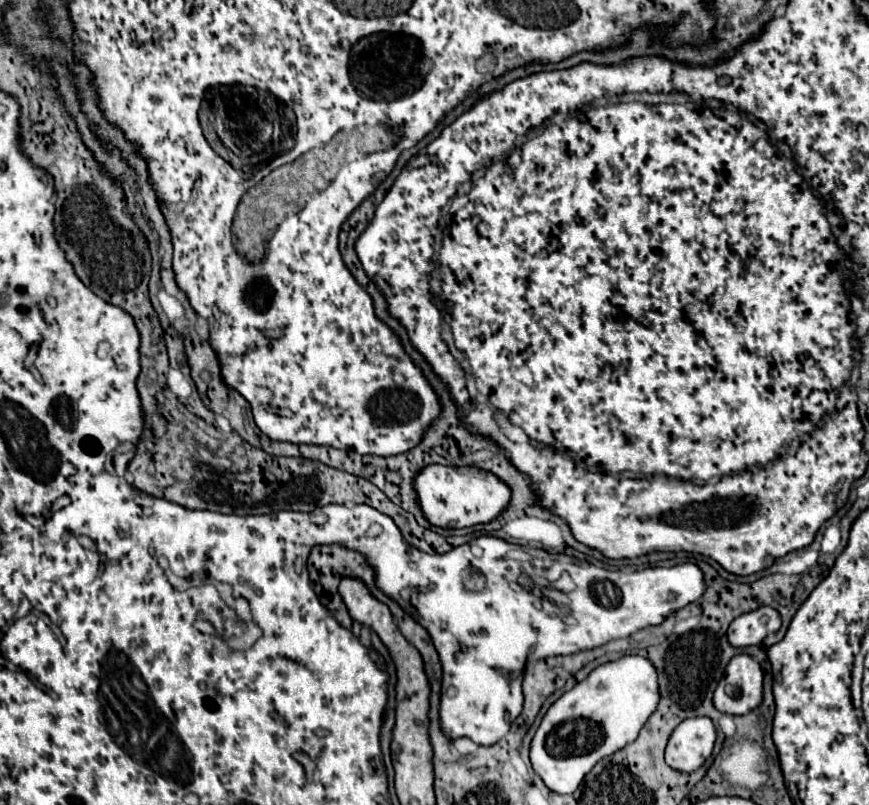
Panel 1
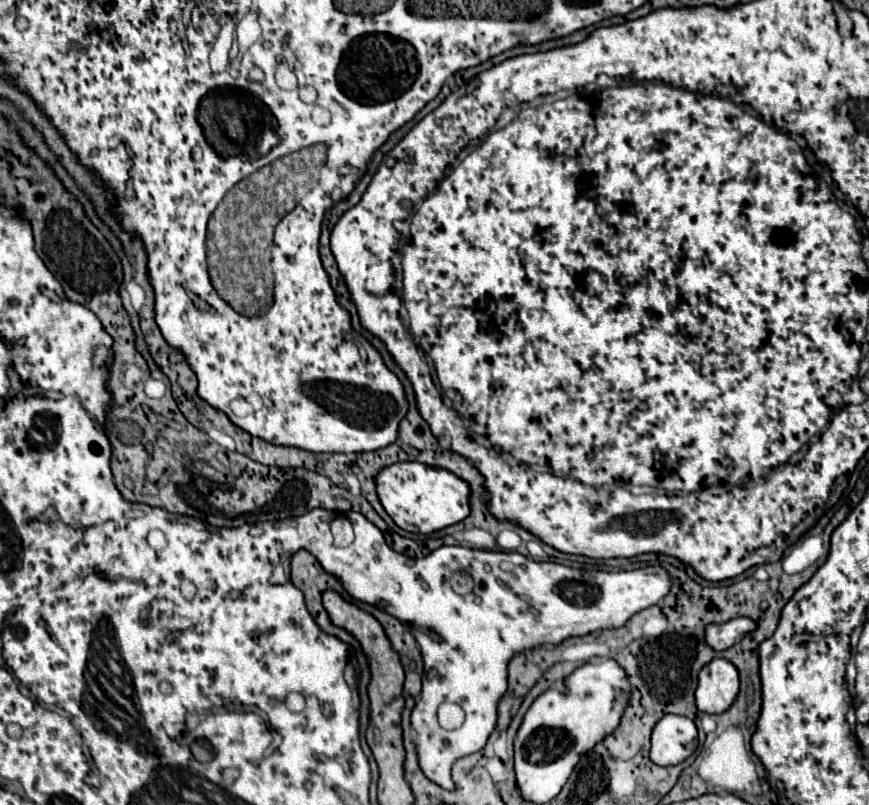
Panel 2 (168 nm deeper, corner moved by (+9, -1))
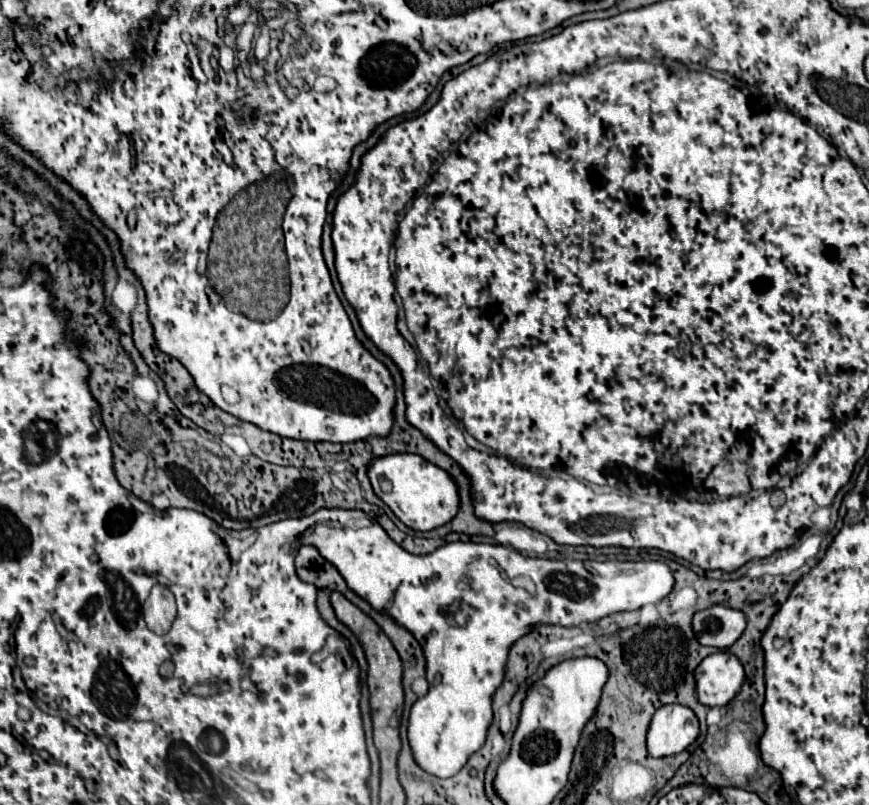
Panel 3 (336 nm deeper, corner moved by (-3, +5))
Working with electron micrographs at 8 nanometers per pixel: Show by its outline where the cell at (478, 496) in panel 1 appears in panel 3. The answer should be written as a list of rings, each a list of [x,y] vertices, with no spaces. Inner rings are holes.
[[[392,454],[392,456],[376,458],[376,462],[372,462],[372,466],[368,468],[368,476],[374,492],[412,530],[424,532],[424,530],[434,530],[436,526],[444,526],[460,510],[460,496],[458,496],[458,486],[454,478],[440,466],[420,458],[418,454]],[[382,476],[392,482],[390,492],[384,492],[380,488]]]

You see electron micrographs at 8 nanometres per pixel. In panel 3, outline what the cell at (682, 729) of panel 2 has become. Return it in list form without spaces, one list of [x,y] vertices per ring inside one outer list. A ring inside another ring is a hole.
[[[668,704],[656,710],[648,730],[648,752],[654,758],[674,756],[686,750],[700,734],[696,714],[680,704]]]

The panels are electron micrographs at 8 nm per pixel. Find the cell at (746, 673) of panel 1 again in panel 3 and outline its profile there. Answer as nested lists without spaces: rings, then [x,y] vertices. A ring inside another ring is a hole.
[[[716,652],[696,668],[696,694],[704,706],[726,706],[746,680],[744,668],[734,654]]]

